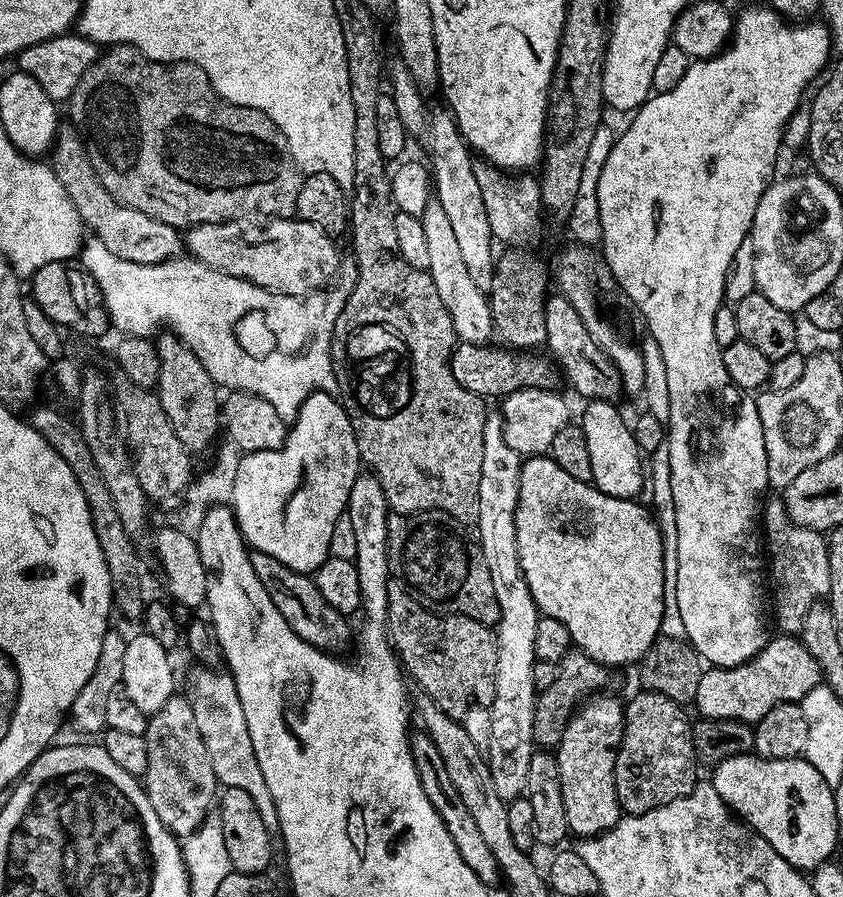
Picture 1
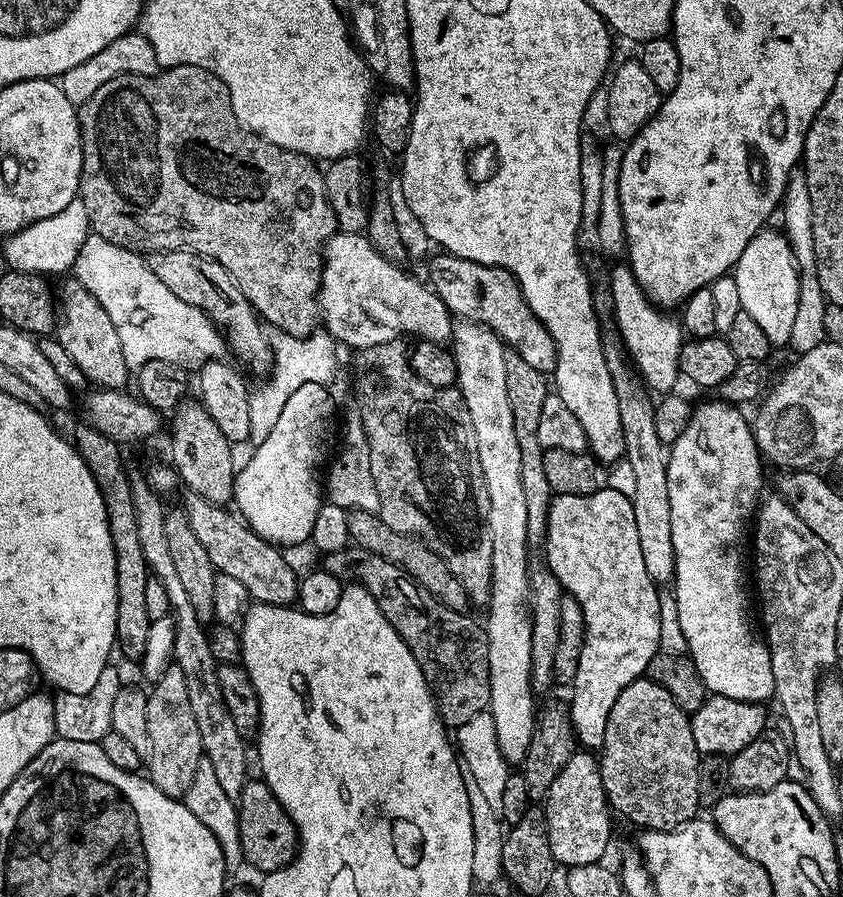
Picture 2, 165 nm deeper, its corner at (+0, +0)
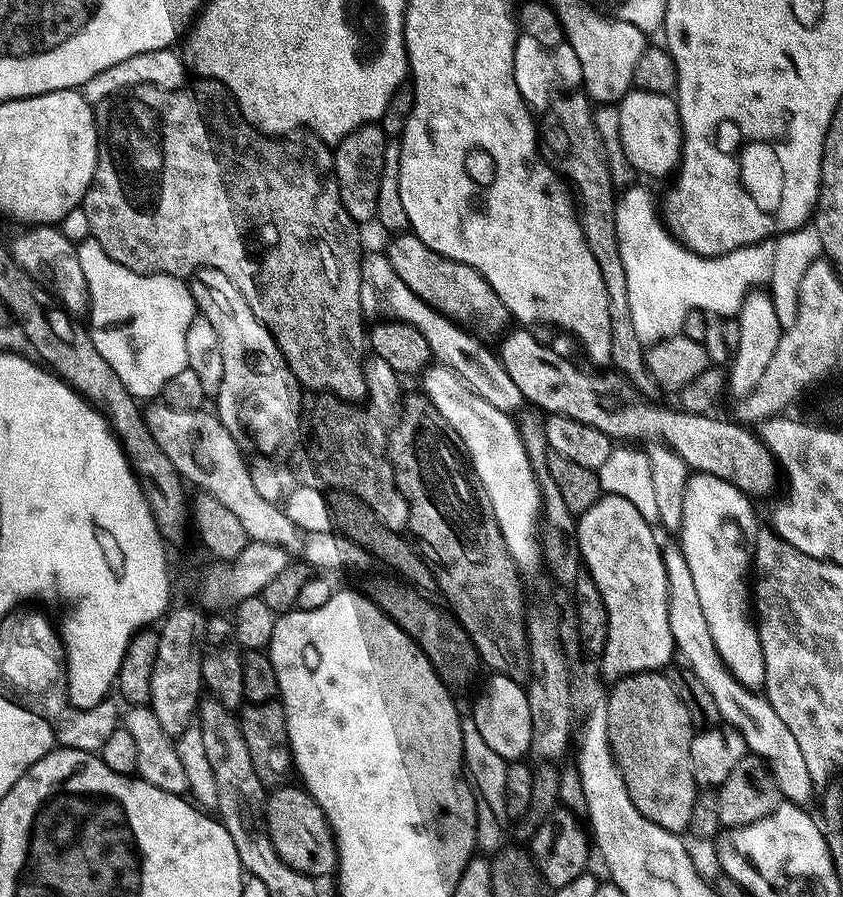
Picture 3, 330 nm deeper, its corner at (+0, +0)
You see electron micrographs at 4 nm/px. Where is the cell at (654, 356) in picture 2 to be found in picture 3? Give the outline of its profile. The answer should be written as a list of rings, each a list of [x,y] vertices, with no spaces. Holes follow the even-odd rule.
[[[625,187],[617,195],[614,221],[618,252],[626,272],[630,322],[634,322],[634,334],[638,334],[645,345],[677,335],[684,327],[686,314],[691,312],[721,312],[721,317],[735,317],[748,293],[763,289],[771,281],[772,240],[736,248],[721,256],[699,256],[668,231],[658,200],[646,189],[636,187]]]

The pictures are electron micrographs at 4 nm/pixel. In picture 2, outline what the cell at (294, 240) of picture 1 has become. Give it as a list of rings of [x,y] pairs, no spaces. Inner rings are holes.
[[[337,231],[335,236],[328,239],[322,249],[324,266],[320,278],[320,315],[327,335],[336,341],[337,345],[344,344],[351,350],[363,350],[370,346],[389,343],[391,340],[416,336],[420,340],[429,340],[431,344],[444,346],[452,339],[453,313],[448,311],[442,298],[427,283],[407,276],[400,269],[399,263],[386,259],[368,241],[367,235],[359,232]]]

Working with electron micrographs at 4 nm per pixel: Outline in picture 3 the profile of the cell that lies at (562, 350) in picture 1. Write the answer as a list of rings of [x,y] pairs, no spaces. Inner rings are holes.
[[[396,234],[391,237],[386,255],[390,266],[398,270],[398,278],[418,294],[431,308],[457,322],[477,320],[488,332],[503,333],[509,327],[510,317],[502,298],[494,294],[490,282],[470,266],[448,260],[442,254],[430,250],[411,234]],[[505,327],[505,328],[504,328]],[[504,328],[504,329],[503,329]]]

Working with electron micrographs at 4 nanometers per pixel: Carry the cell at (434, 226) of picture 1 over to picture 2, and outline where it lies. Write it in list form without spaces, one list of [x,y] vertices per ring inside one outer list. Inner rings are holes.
[[[456,322],[452,326],[451,345],[456,357],[456,384],[459,387],[466,410],[474,422],[474,438],[478,438],[478,462],[486,478],[488,491],[488,525],[494,546],[492,559],[492,589],[488,612],[488,653],[490,654],[490,711],[494,718],[494,731],[498,734],[498,750],[510,766],[523,765],[535,732],[538,707],[532,699],[532,659],[530,658],[530,634],[532,633],[532,591],[528,581],[528,522],[526,520],[526,493],[522,491],[522,450],[518,450],[518,438],[514,438],[514,414],[510,414],[510,398],[506,395],[506,345],[485,324]]]

